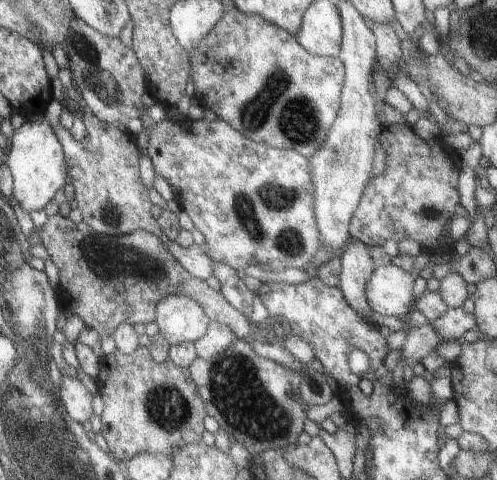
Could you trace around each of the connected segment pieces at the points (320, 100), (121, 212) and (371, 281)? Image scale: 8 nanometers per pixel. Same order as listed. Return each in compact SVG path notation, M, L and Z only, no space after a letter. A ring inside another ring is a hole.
M229 5L224 16L198 42L198 46L188 52L188 56L190 79L200 102L242 136L272 148L294 150L302 156L312 156L320 150L330 124L338 116L345 79L344 65L339 57L312 54L296 42L295 35L260 16L240 12L233 5Z
M53 98L46 106L41 118L52 126L56 138L62 144L68 178L74 186L74 198L78 210L81 210L83 222L100 235L127 235L138 230L152 232L166 246L166 250L174 256L174 260L186 272L190 272L190 276L202 280L210 278L216 262L208 256L204 247L194 244L184 248L176 244L162 232L162 228L158 226L157 220L152 216L150 210L153 203L148 196L148 188L140 179L140 170L138 169L140 149L134 137L122 132L113 123L102 121L87 111L81 114L86 126L86 137L81 141L76 141L70 135L69 130L65 129L59 121L61 108L62 105L59 101Z
M392 263L375 266L366 282L368 306L384 316L407 317L414 310L413 284L420 274L412 275Z

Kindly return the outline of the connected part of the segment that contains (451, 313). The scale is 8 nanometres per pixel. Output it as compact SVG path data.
M462 307L448 309L441 317L432 322L441 342L459 341L463 334L476 327L474 313L465 312Z

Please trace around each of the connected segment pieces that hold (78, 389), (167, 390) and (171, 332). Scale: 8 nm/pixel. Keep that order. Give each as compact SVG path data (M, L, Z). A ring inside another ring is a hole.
M61 376L60 404L74 422L86 422L92 416L92 394L78 378Z
M139 346L129 353L112 352L101 358L100 368L95 382L97 392L104 402L104 409L100 414L101 433L112 458L126 463L140 452L172 457L183 446L202 442L207 410L204 400L200 400L198 396L198 388L190 376L189 368L176 366L168 359L161 363L156 362L146 346Z
M166 294L154 310L158 334L170 345L202 338L211 323L201 305L184 294Z

